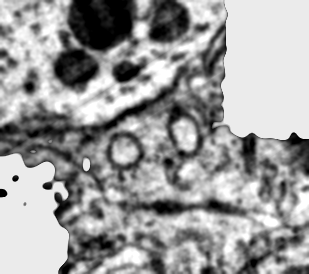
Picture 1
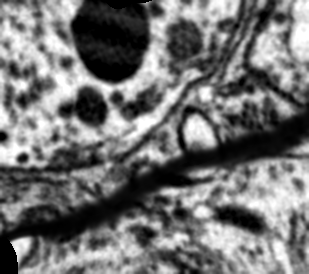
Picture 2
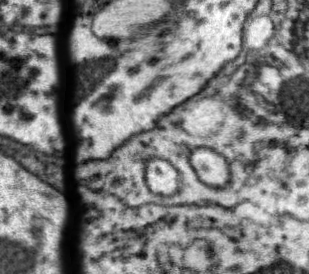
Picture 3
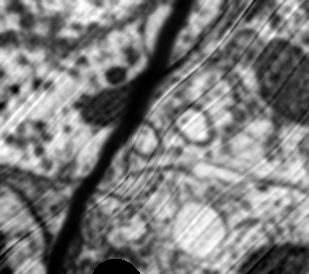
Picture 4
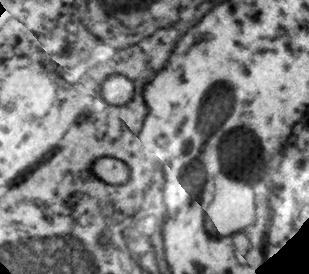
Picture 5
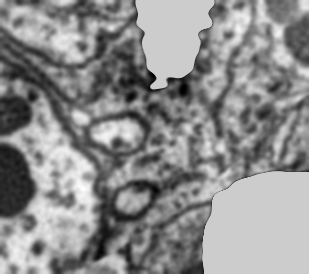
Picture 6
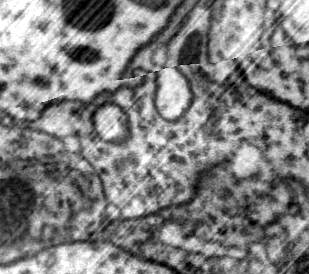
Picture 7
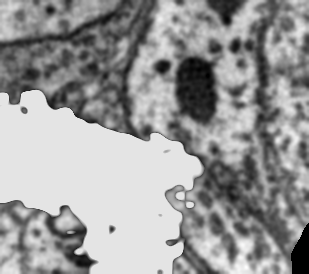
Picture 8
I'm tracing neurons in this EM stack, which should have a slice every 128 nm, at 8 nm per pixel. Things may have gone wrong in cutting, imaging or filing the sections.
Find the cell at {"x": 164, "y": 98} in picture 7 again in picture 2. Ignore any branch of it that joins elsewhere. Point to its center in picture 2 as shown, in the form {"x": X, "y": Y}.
{"x": 200, "y": 139}

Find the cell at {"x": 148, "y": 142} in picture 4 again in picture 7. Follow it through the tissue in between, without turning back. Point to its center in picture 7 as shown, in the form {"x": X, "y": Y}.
{"x": 111, "y": 124}

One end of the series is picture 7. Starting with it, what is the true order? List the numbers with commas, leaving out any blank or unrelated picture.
7, 6, 2, 1, 5, 4, 3, 8

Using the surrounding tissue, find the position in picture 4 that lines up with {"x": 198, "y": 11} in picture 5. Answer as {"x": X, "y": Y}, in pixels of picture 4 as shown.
{"x": 55, "y": 184}

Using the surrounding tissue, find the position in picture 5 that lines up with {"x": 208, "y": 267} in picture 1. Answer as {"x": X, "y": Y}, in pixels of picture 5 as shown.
{"x": 10, "y": 104}

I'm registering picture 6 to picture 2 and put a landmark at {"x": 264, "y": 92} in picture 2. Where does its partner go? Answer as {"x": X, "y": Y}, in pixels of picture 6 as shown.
{"x": 103, "y": 48}

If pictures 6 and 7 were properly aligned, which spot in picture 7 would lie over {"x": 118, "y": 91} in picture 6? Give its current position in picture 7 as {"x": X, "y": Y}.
{"x": 228, "y": 96}

